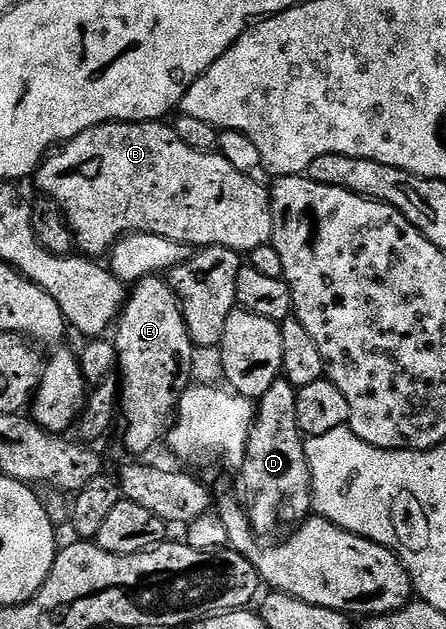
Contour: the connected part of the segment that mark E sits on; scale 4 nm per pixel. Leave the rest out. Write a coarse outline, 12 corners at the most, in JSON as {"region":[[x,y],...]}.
{"region":[[163,275],[115,332],[124,444],[167,432],[197,347]]}

